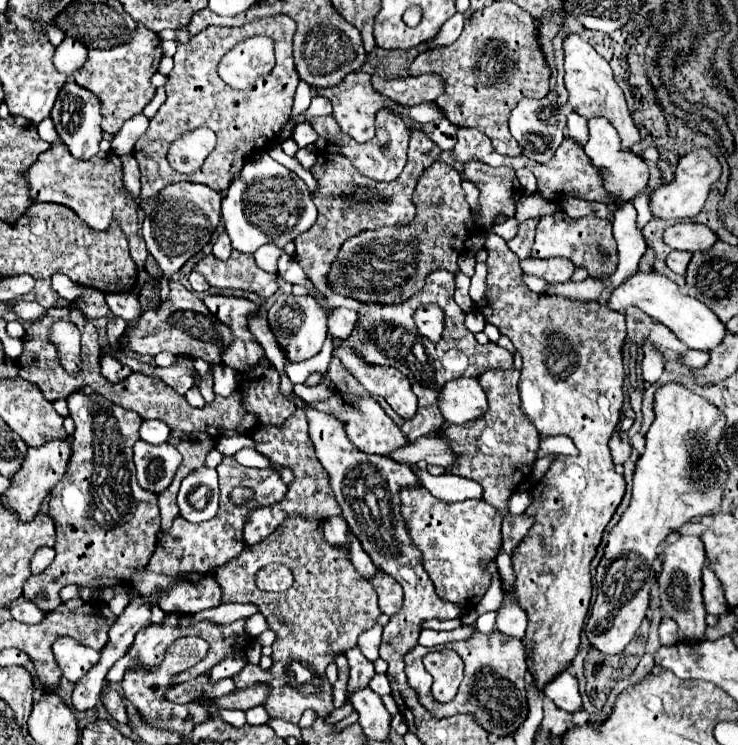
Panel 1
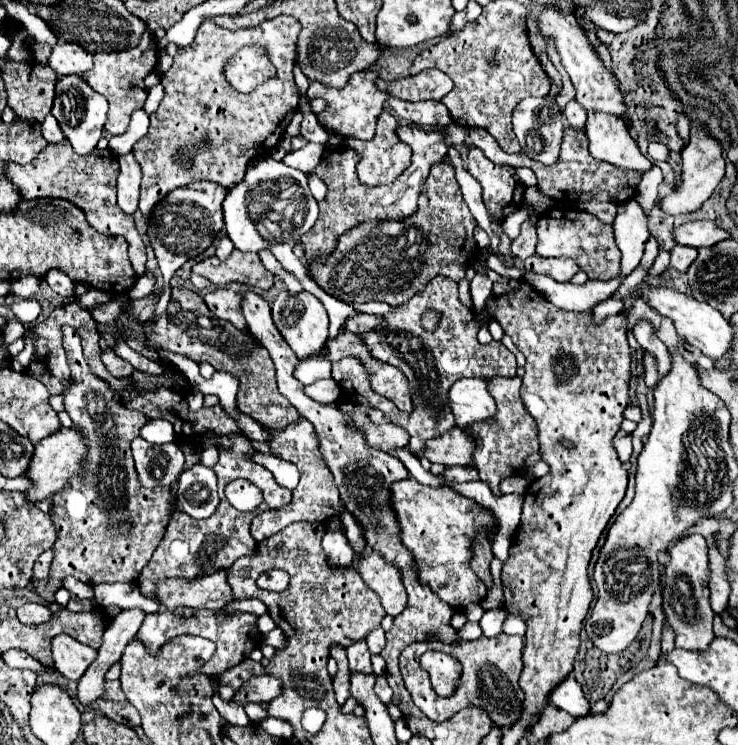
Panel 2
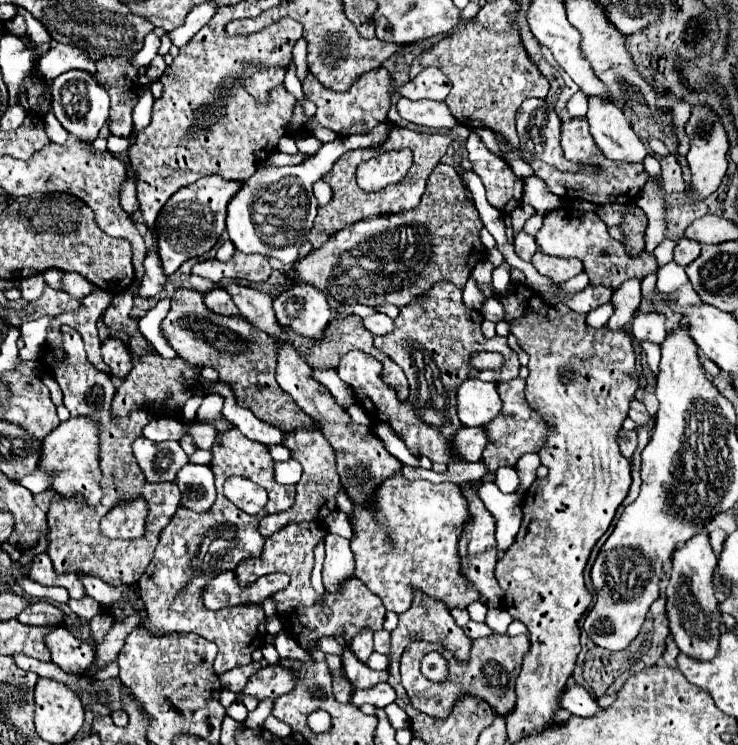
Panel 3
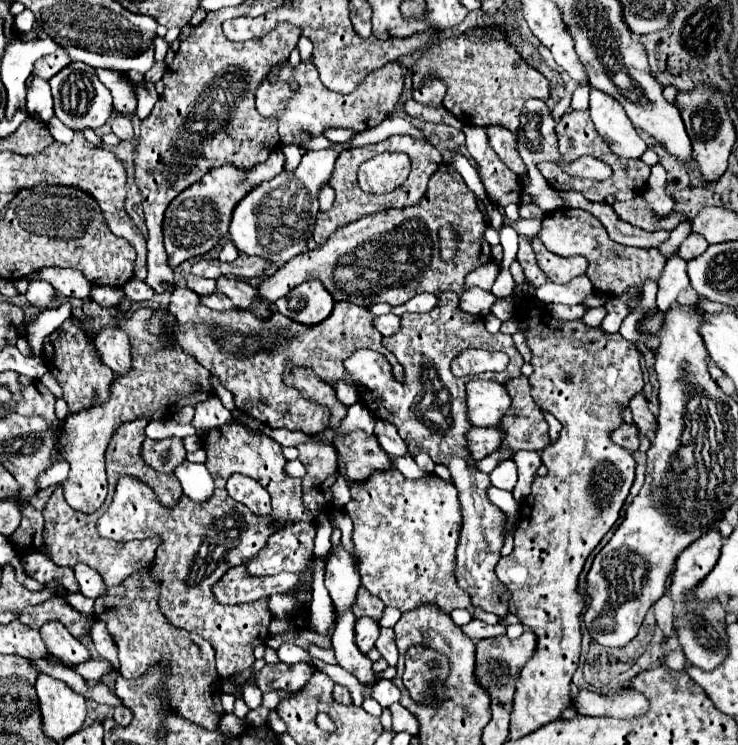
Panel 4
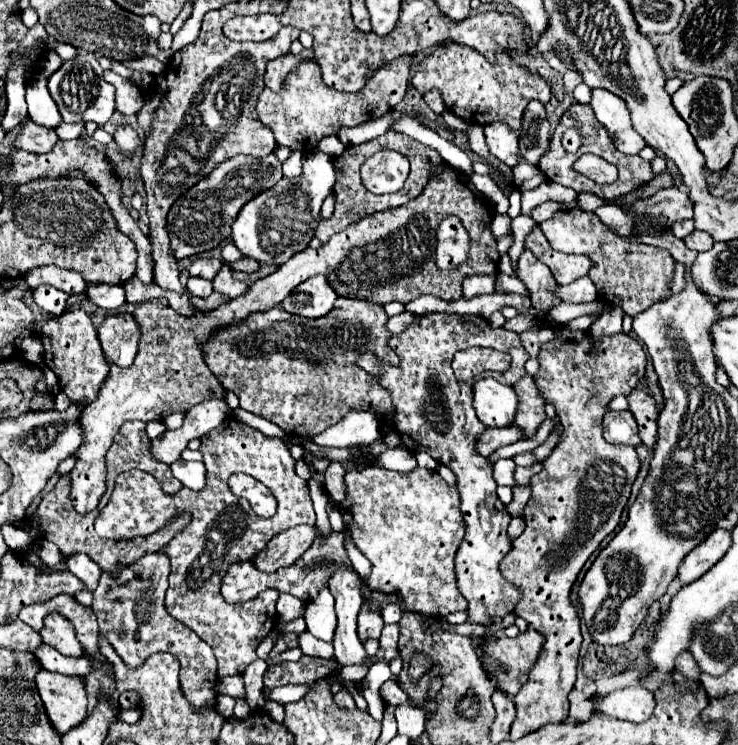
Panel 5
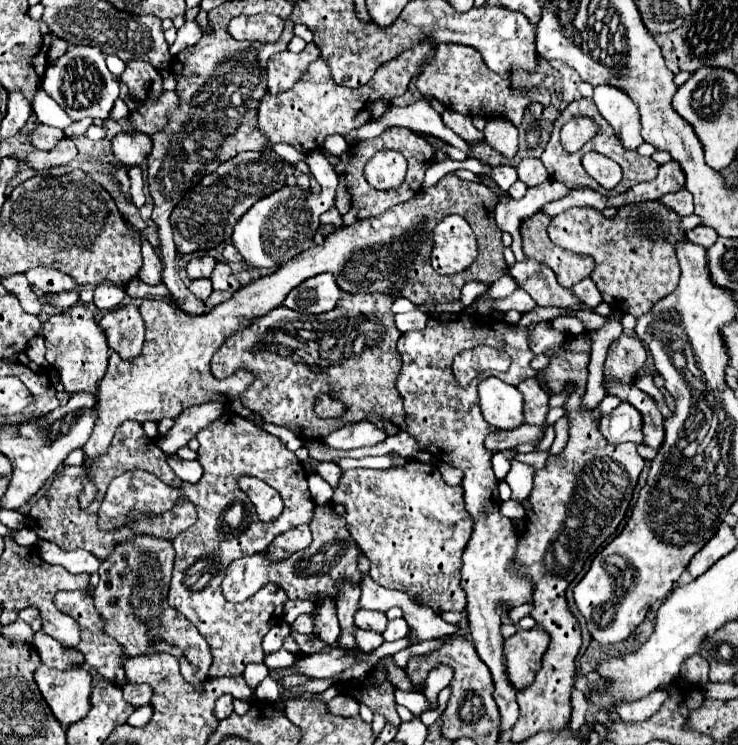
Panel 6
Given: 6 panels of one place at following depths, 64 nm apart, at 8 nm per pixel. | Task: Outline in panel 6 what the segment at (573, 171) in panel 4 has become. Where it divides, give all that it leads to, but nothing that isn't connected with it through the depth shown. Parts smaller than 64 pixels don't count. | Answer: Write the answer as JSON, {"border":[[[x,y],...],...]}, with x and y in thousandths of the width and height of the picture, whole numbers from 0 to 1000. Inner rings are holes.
{"border":[[[808,204],[791,207],[789,223],[818,252],[832,252],[843,242],[843,226],[832,215],[821,212],[816,207],[808,207]]]}

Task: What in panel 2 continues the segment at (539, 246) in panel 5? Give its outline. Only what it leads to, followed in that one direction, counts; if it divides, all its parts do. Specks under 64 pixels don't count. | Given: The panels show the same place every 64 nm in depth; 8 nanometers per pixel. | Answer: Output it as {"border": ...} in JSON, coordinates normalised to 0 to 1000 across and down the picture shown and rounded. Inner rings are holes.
{"border":[[[718,344],[710,349],[710,360],[721,362],[726,368],[745,370],[753,379],[770,379],[780,365],[783,357],[775,346],[732,346],[732,344]]]}

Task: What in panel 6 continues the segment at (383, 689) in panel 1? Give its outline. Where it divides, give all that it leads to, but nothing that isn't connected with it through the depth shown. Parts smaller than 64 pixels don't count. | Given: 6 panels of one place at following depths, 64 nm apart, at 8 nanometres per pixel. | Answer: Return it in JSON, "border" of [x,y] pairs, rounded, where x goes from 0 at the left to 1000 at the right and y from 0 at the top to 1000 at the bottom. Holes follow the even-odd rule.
{"border":[[[534,923],[534,940],[542,948],[550,948],[558,958],[572,958],[580,953],[580,942],[572,929],[547,929],[542,923]]]}

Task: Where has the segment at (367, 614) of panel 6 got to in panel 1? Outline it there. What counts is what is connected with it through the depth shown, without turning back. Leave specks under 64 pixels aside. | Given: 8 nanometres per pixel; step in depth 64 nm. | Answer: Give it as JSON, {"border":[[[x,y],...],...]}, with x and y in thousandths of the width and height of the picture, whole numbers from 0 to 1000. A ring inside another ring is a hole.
{"border":[[[485,870],[472,872],[469,883],[474,889],[474,915],[472,915],[472,940],[474,940],[477,929],[482,923],[496,923],[509,902],[507,902],[507,891],[499,889]]]}

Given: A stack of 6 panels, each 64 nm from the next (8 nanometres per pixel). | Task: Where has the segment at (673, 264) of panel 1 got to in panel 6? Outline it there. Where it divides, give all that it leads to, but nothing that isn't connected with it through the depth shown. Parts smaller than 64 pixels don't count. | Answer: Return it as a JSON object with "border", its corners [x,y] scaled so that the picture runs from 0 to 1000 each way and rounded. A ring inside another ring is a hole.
{"border":[[[943,303],[940,309],[930,311],[930,322],[938,325],[938,328],[949,328],[949,330],[954,330],[954,333],[962,333],[962,330],[973,322],[973,314],[970,314],[965,306]]]}

